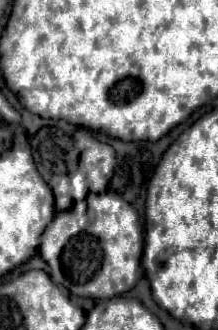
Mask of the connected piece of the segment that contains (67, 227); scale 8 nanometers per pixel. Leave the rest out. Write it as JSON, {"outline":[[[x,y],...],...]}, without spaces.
{"outline":[[[114,191],[90,194],[87,213],[77,221],[75,213],[59,211],[47,225],[39,245],[41,257],[51,269],[51,279],[77,297],[111,299],[133,289],[140,275],[143,229],[137,211]]]}

